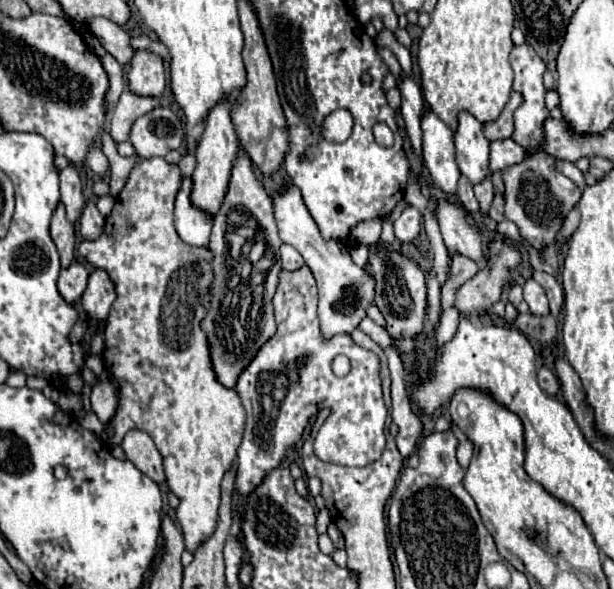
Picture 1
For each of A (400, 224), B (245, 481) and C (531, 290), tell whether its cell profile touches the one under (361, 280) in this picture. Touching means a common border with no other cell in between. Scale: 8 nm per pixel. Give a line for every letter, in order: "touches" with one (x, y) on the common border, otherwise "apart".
A: apart
B: touches (317, 308)
C: apart

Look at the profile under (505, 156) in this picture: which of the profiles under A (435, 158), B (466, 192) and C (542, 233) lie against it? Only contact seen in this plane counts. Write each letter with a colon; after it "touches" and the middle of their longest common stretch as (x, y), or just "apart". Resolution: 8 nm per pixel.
A: apart
B: apart
C: touches (516, 163)

